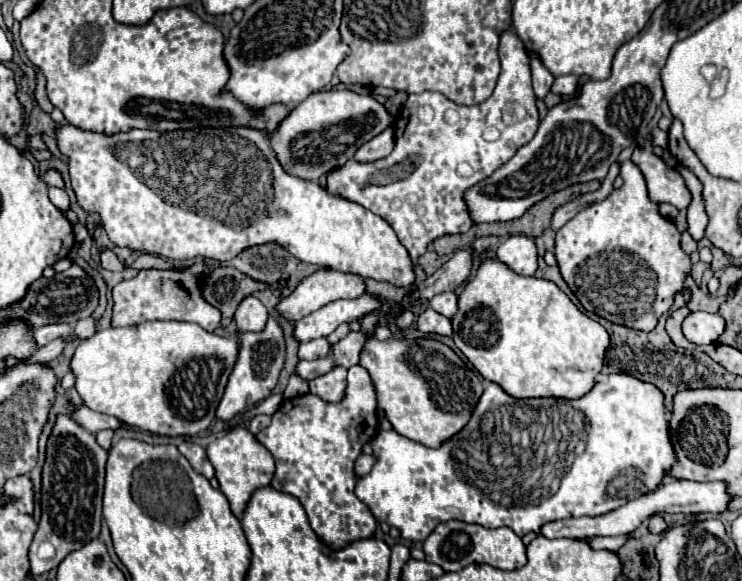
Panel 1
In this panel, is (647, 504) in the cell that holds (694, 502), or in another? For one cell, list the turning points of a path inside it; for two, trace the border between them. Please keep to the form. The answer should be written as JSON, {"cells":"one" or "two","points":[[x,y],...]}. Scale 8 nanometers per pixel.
{"cells":"one","points":[[671,500]]}

